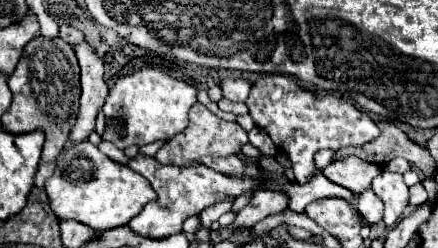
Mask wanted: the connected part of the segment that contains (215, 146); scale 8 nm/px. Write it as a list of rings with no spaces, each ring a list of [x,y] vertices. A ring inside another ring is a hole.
[[[195,104],[189,110],[189,126],[175,138],[171,138],[169,142],[163,144],[163,148],[157,152],[157,160],[163,164],[179,164],[179,166],[187,166],[187,164],[197,164],[195,160],[199,156],[229,156],[229,154],[237,154],[241,152],[241,146],[247,144],[247,132],[237,124],[237,122],[225,122],[221,118],[217,118],[213,112],[209,112],[209,108],[205,108],[203,104]]]

